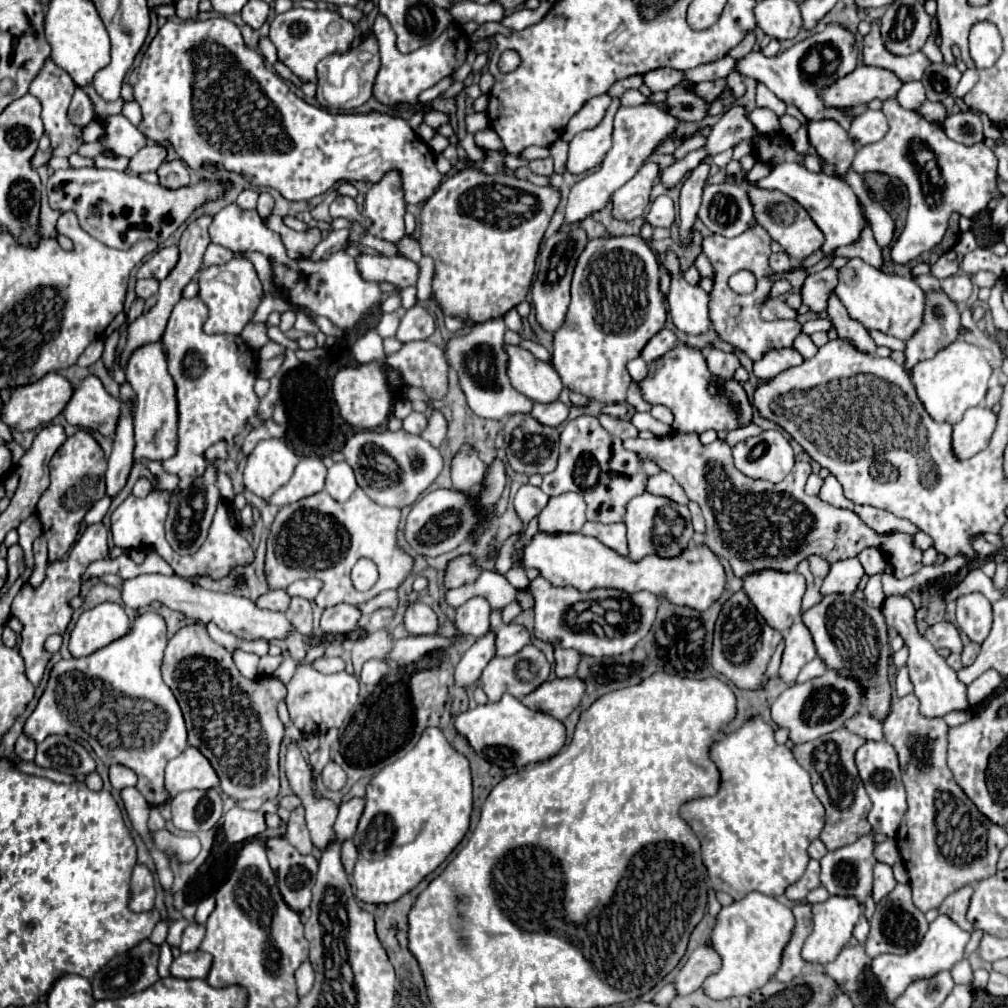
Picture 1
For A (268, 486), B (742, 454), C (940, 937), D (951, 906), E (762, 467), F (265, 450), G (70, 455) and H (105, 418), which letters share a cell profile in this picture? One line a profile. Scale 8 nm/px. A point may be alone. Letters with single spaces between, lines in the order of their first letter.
A F
B E
C
D
G
H

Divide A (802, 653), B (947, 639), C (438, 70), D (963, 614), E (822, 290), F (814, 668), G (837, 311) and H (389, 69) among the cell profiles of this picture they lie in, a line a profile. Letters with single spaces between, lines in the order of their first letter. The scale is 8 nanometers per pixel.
A
B
C H
D
E
F
G

